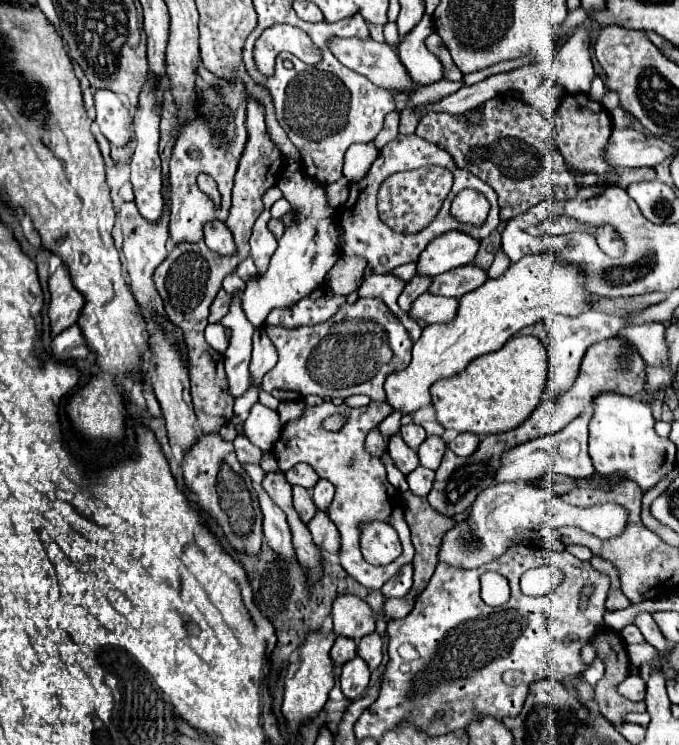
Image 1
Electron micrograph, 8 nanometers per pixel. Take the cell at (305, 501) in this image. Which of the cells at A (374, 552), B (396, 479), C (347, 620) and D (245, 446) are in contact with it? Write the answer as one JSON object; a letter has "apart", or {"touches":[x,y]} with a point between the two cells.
{"A":"apart","B":"apart","C":"apart","D":"apart"}

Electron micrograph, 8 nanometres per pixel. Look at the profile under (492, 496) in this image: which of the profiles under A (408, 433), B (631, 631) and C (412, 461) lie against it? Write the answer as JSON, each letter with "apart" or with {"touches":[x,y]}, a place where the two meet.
{"A":"apart","B":"apart","C":"apart"}

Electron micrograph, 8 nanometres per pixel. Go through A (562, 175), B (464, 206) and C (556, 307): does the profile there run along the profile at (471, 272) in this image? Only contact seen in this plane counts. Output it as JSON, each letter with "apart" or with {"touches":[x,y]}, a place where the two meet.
{"A":"apart","B":"apart","C":{"touches":[472,290]}}

